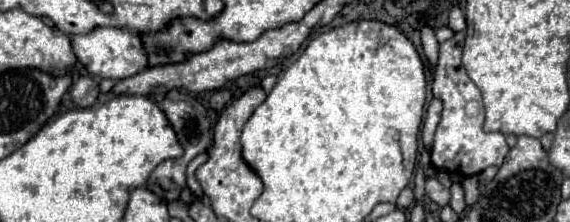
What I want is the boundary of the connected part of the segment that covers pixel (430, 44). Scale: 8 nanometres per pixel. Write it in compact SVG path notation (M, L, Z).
M428 25L422 27L422 47L424 47L426 57L428 57L430 63L432 63L432 69L434 69L436 59L438 59L438 39L436 39L436 35L434 35L434 29L428 27Z

